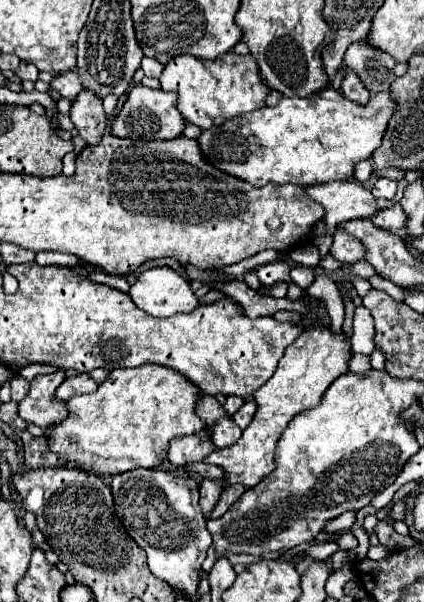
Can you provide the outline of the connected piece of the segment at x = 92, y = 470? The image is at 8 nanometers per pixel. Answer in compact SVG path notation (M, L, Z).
M144 364L144 366L138 366L138 368L118 368L118 370L112 370L108 374L108 378L98 386L96 392L70 398L70 402L68 402L68 416L62 422L58 422L58 424L48 428L48 436L46 436L48 450L58 454L60 458L66 458L66 462L74 464L76 468L84 470L86 474L94 474L94 476L116 476L116 474L122 474L122 472L128 472L128 470L134 470L134 468L166 468L166 470L170 470L172 468L172 464L168 462L168 444L170 444L170 440L176 438L176 436L196 434L198 430L204 428L204 422L198 418L198 414L194 410L198 396L200 396L200 390L196 386L192 386L192 382L188 382L182 374L176 374L174 370L158 366L158 364Z

